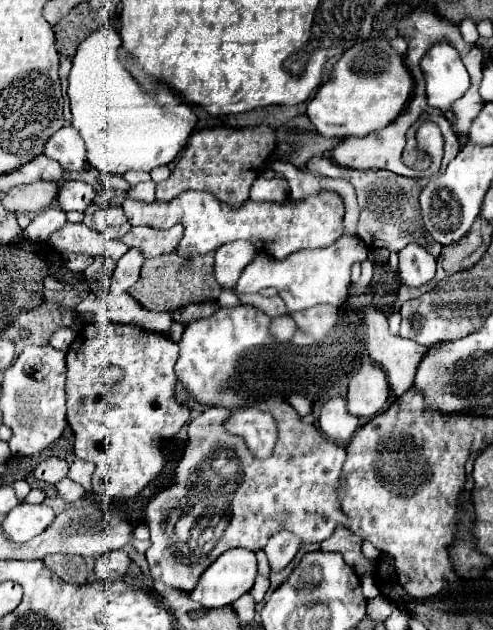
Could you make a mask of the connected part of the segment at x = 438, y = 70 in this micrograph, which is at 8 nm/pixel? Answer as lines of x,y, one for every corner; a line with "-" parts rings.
447,43
435,45
435,49
421,61
421,67
427,81
429,105
437,105
453,123
451,105
470,85
469,74
459,61
459,53

